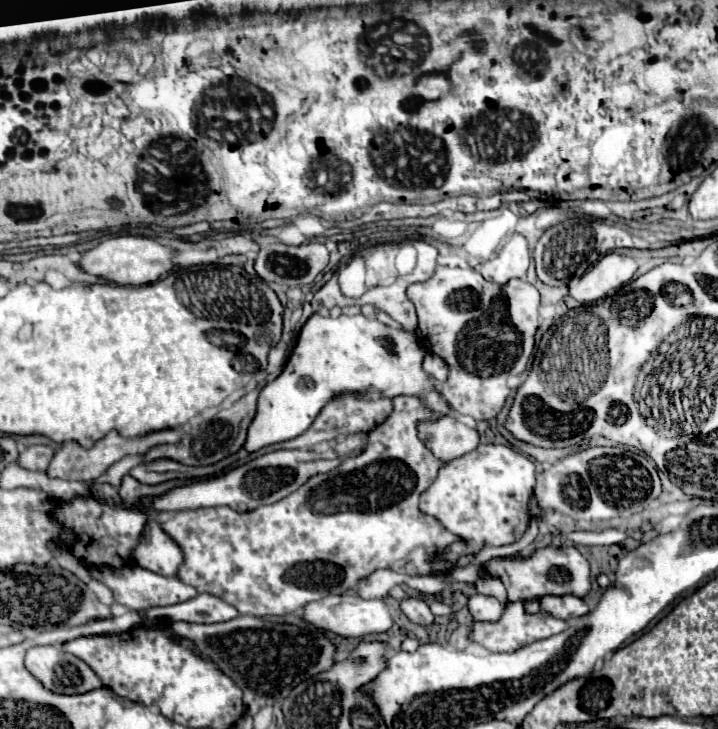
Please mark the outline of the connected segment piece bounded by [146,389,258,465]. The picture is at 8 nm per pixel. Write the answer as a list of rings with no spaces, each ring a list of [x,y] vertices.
[[[256,389],[250,391],[248,395],[244,395],[238,403],[234,403],[228,411],[218,411],[218,415],[200,425],[200,427],[194,427],[180,443],[176,445],[156,445],[152,447],[148,453],[146,453],[146,461],[154,461],[154,459],[160,459],[160,457],[168,457],[168,459],[176,459],[184,465],[212,465],[232,453],[236,453],[242,445],[244,445],[244,439],[246,439],[246,429],[254,417],[254,411],[256,411]]]

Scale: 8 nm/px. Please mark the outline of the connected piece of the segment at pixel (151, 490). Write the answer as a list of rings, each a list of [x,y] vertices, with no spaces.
[[[124,475],[122,477],[122,485],[118,489],[122,501],[130,507],[140,507],[140,497],[148,495],[148,497],[154,497],[154,495],[160,495],[160,493],[166,493],[168,489],[176,487],[176,485],[185,485],[190,483],[190,480],[174,479],[174,481],[164,481],[164,483],[158,483],[158,485],[144,485],[140,481],[136,481],[132,475]]]

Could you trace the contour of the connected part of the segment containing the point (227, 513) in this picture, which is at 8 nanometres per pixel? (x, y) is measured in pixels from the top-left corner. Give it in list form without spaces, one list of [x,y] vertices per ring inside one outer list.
[[[396,397],[394,411],[382,425],[370,431],[368,445],[360,455],[344,459],[340,467],[330,473],[310,477],[300,489],[272,505],[262,505],[246,513],[230,507],[206,507],[180,511],[162,521],[162,529],[184,553],[184,563],[178,569],[180,581],[192,585],[198,593],[220,597],[236,607],[240,615],[250,613],[264,617],[296,613],[310,601],[336,593],[342,595],[376,569],[392,569],[404,575],[430,575],[428,559],[432,551],[450,545],[450,533],[434,517],[418,511],[418,497],[444,465],[432,457],[416,433],[416,421],[434,417],[432,411],[418,407],[418,397]]]

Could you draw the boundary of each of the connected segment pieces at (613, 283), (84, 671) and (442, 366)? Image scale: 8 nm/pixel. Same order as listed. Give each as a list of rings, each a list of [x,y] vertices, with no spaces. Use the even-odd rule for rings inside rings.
[[[608,253],[581,277],[571,277],[570,295],[580,303],[594,303],[626,285],[638,269],[638,261],[628,255]]]
[[[58,645],[28,649],[26,665],[36,679],[44,681],[44,685],[56,693],[86,693],[102,685],[84,661],[62,651]]]
[[[434,353],[426,355],[426,359],[424,359],[424,371],[432,373],[438,381],[446,381],[446,377],[448,377],[448,365],[446,365],[446,361],[440,359]]]

